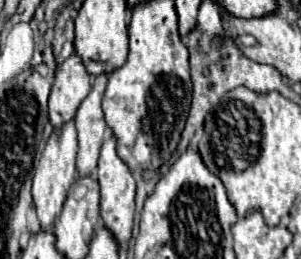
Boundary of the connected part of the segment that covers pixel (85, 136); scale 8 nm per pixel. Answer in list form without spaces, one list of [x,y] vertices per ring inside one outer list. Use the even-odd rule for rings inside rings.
[[[100,73],[92,79],[92,91],[82,101],[76,113],[76,129],[78,129],[78,159],[76,169],[80,175],[94,175],[102,139],[106,133],[106,119],[102,113],[102,95],[106,89],[108,75]]]

